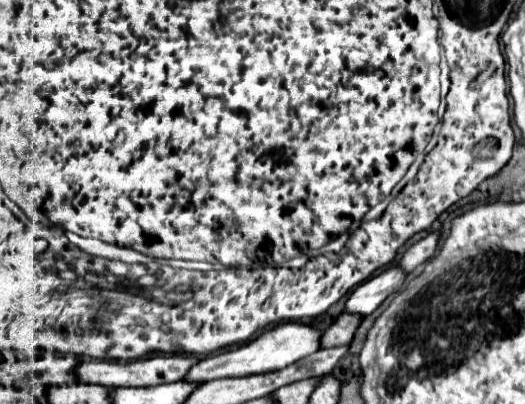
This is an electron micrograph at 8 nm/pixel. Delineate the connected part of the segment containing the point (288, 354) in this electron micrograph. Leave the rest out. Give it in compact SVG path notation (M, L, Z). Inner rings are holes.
M282 323L276 325L274 329L264 331L262 335L258 335L256 339L240 345L238 349L232 351L224 351L220 355L214 357L206 357L200 363L196 363L194 367L190 367L190 371L186 373L184 381L188 383L206 383L212 379L224 379L224 377L246 377L246 375L256 375L256 373L270 373L270 371L278 371L284 369L308 355L312 355L314 351L320 349L320 331L312 329L308 325L302 323Z

